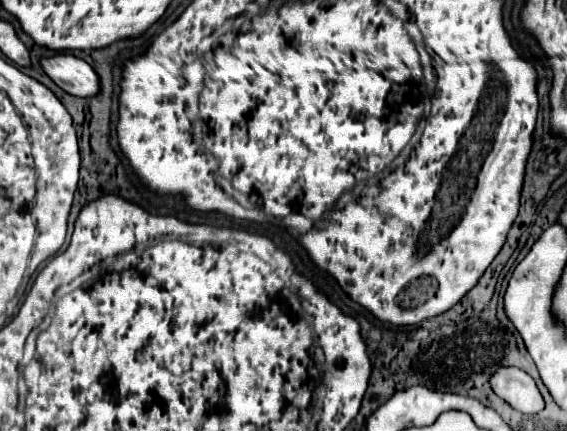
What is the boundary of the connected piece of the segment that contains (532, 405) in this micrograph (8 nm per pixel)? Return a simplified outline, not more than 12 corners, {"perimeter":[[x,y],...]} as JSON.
{"perimeter":[[517,367],[489,377],[497,397],[521,413],[545,405],[535,381]]}

